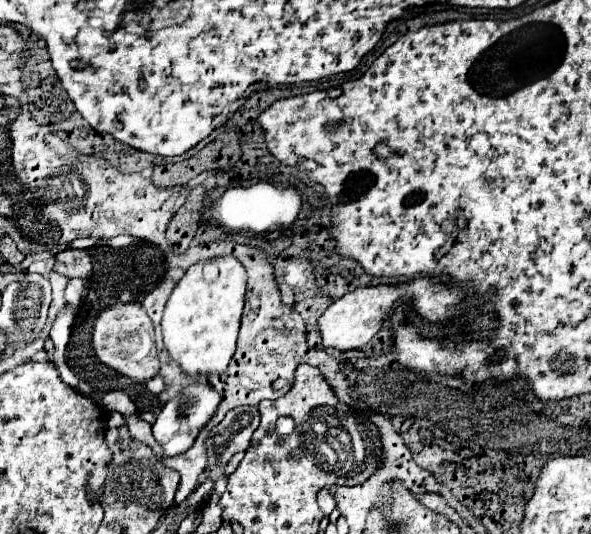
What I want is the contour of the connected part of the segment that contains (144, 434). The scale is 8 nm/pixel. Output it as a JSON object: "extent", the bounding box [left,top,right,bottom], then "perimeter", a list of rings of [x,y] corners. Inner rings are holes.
{"extent":[125,418,167,458],"perimeter":[[[125,418],[125,422],[127,422],[127,428],[129,428],[129,432],[131,432],[131,436],[133,436],[135,440],[149,444],[159,458],[167,458],[167,456],[163,454],[161,446],[155,444],[155,438],[153,438],[153,434],[151,434],[151,426],[149,426],[147,422],[143,422],[143,420],[139,420],[139,418]]]}

